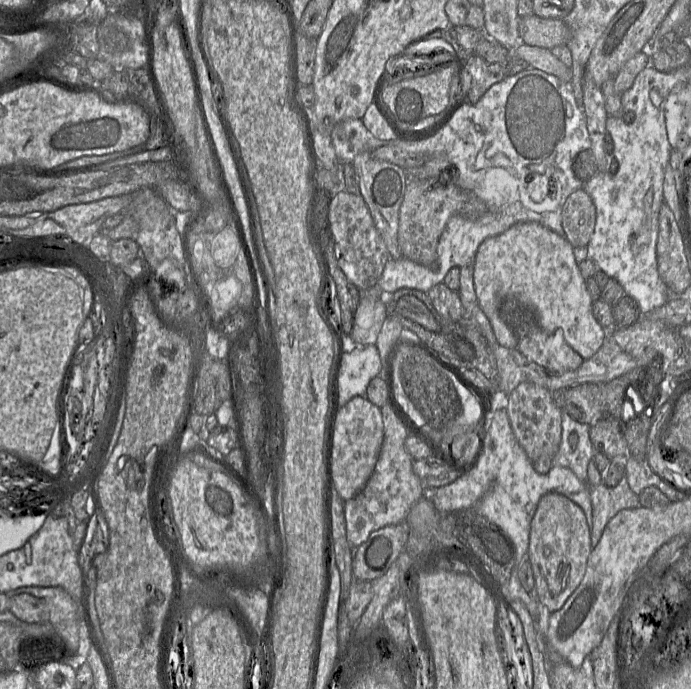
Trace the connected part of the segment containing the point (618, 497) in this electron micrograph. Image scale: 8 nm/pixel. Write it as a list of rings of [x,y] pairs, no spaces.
[[[625,468],[625,476],[620,480],[620,482],[614,487],[608,487],[605,484],[600,485],[589,485],[589,493],[592,503],[592,528],[591,528],[591,547],[595,548],[603,534],[605,527],[608,522],[621,510],[629,509],[629,508],[637,508],[640,506],[638,495],[635,494],[631,488],[629,487],[627,478],[626,478],[626,468]]]

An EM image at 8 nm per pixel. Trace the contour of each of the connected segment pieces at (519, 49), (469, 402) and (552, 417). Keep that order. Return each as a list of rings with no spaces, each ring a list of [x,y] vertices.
[[[521,43],[510,50],[510,57],[518,57],[526,61],[531,68],[554,75],[566,84],[569,84],[572,79],[571,68],[554,56],[551,50]]]
[[[398,343],[391,356],[394,396],[398,404],[444,454],[459,456],[469,462],[479,460],[484,446],[485,410],[475,395],[454,374],[440,366],[418,347]]]
[[[523,382],[508,394],[506,410],[515,438],[528,458],[532,462],[541,456],[553,458],[561,442],[562,418],[561,409],[553,402],[551,391],[530,382]]]

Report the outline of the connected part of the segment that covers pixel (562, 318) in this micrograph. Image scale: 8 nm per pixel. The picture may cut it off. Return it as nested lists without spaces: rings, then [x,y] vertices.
[[[537,222],[514,224],[479,246],[473,261],[473,281],[477,302],[488,318],[500,345],[516,349],[514,328],[501,311],[506,298],[516,299],[545,331],[561,330],[566,343],[584,360],[602,346],[608,332],[595,319],[593,300],[575,260],[574,247],[565,238]]]

